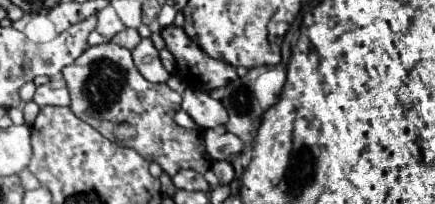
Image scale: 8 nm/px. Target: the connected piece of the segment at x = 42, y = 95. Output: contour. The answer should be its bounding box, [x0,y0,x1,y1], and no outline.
[33,79,69,105]

